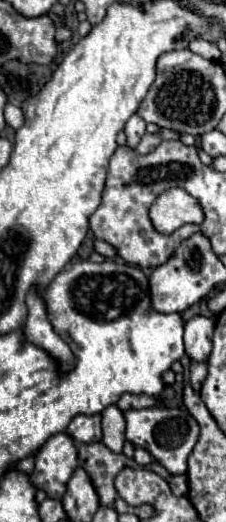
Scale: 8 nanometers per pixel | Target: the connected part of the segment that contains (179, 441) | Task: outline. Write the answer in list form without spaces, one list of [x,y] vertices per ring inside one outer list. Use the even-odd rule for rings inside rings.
[[[143,408],[143,410],[127,410],[125,414],[125,438],[135,448],[145,448],[161,466],[171,474],[187,472],[187,458],[199,438],[199,424],[185,408]]]

